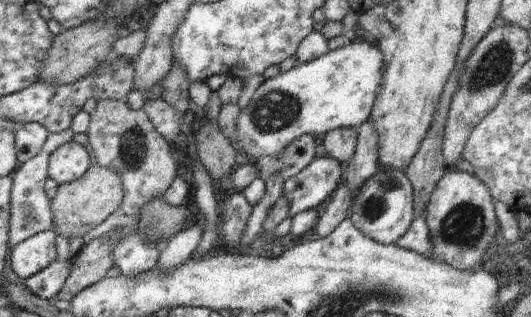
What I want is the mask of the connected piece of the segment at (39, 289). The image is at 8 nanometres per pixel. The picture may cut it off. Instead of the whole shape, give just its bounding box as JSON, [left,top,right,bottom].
[23,259,70,301]

